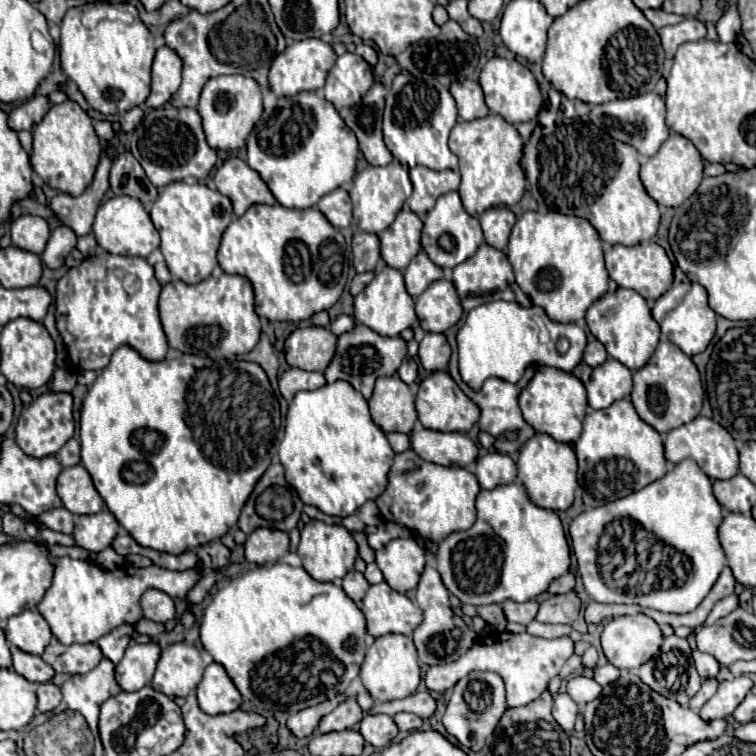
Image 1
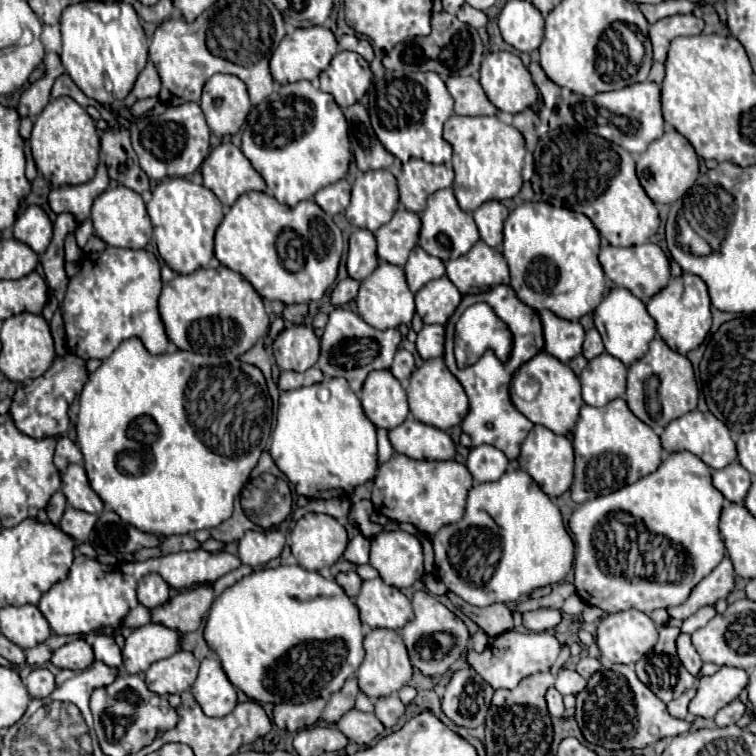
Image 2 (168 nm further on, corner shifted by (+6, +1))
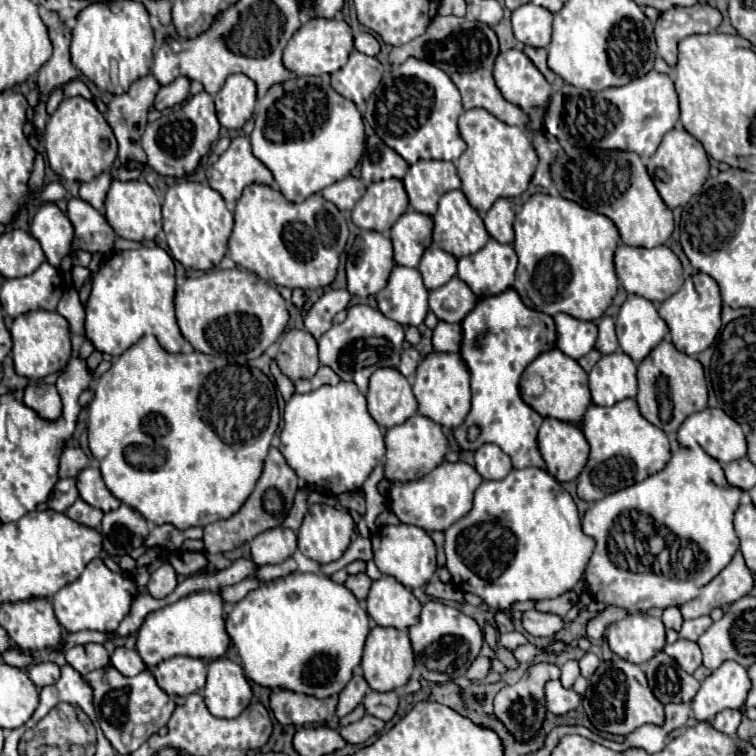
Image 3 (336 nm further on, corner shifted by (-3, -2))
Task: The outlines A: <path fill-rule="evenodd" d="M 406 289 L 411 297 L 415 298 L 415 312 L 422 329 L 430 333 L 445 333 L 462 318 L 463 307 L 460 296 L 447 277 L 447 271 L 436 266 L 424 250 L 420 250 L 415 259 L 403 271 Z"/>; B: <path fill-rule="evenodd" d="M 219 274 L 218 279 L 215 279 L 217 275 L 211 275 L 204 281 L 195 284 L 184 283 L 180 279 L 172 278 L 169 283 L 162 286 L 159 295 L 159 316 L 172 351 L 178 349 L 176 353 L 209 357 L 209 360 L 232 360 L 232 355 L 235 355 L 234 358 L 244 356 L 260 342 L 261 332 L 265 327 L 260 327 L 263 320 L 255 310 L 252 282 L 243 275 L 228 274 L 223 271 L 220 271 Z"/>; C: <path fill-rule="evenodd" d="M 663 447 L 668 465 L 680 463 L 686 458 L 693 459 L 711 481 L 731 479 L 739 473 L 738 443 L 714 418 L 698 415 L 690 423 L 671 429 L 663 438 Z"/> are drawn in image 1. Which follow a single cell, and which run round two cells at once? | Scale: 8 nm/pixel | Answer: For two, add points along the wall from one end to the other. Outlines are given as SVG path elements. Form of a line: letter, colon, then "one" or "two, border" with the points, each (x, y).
A: two, border (446, 277), (432, 282), (415, 298)
B: one
C: one

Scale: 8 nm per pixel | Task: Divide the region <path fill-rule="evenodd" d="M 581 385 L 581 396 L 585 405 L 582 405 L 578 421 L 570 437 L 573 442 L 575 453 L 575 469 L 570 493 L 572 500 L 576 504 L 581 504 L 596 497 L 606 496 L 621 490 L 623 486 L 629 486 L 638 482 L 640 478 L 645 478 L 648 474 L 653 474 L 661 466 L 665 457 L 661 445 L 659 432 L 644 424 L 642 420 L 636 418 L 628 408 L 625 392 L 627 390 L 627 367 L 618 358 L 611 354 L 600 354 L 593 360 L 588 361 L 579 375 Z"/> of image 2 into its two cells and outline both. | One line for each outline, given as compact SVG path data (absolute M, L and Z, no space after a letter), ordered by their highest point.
M600 354L588 361L579 375L585 405L602 407L615 398L625 397L627 367L611 354Z
M625 397L615 398L606 406L582 405L571 435L575 469L570 493L576 504L621 490L653 474L665 457L659 432L636 418Z

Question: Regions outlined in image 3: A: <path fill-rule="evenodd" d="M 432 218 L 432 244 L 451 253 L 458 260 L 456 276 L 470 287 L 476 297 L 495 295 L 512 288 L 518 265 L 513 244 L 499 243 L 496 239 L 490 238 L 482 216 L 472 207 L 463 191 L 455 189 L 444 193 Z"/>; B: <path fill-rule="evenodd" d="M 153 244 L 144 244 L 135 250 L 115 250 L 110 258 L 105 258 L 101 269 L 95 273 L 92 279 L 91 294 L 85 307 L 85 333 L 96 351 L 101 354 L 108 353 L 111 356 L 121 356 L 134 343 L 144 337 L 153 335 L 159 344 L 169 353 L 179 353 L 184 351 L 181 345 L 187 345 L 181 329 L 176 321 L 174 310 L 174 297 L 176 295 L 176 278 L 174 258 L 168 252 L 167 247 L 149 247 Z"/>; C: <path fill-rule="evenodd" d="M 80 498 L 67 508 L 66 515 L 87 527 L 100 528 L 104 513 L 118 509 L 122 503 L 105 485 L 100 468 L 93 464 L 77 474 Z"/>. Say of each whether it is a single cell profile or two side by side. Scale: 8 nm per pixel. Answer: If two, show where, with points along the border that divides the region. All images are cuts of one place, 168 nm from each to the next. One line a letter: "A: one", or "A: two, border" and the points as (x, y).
A: two, border (489, 237), (483, 246), (474, 253), (460, 256), (457, 259)
B: one
C: two, border (79, 498), (92, 505), (104, 512)

